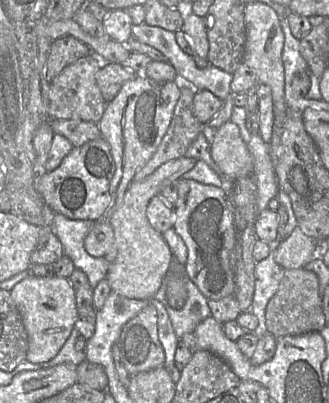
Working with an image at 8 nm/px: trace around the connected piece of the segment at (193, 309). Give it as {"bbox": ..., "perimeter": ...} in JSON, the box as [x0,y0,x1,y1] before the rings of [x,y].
{"bbox":[154,276,211,341],"perimeter":[[[166,276],[161,287],[154,295],[154,298],[160,301],[166,308],[179,341],[185,333],[193,333],[201,321],[207,317],[211,317],[211,310],[207,302],[208,299],[199,291],[198,287],[188,276],[186,277],[186,287],[188,297],[181,309],[174,309],[167,303]]]}

